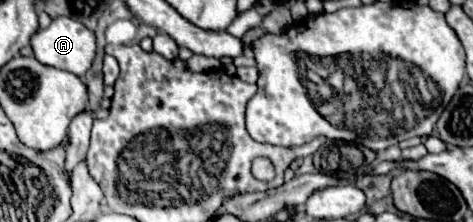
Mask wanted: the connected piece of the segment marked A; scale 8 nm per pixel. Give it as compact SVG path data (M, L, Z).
M66 16L54 18L48 28L38 30L32 36L32 48L34 48L34 56L36 56L38 62L42 62L46 66L54 66L58 70L72 72L76 76L84 76L90 70L92 60L96 56L94 32L88 30L82 22L72 20L72 18L66 18Z

